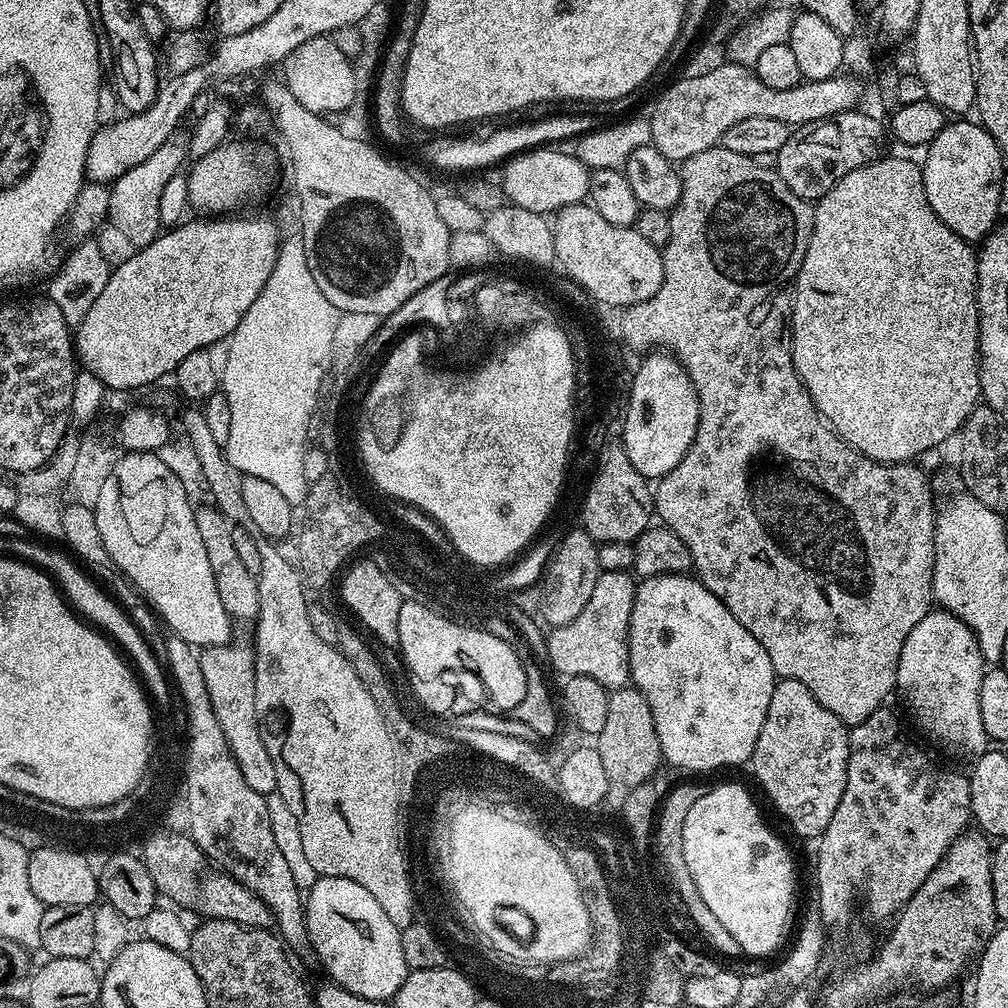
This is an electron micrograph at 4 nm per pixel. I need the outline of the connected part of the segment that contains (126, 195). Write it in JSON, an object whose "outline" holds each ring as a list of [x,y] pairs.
{"outline":[[[163,149],[154,150],[149,158],[131,167],[124,175],[120,175],[111,183],[110,204],[107,206],[107,221],[131,245],[131,249],[145,248],[159,236],[162,225],[160,222],[160,199],[167,183],[181,173],[182,168],[174,162],[171,166],[162,166]]]}

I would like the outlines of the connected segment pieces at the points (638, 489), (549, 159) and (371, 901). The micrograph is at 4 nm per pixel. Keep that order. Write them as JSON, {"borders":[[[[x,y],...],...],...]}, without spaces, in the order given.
{"borders":[[[[615,445],[604,449],[603,459],[600,461],[600,473],[591,490],[582,496],[582,501],[584,501],[584,505],[580,508],[581,521],[579,520],[579,523],[584,531],[590,534],[590,538],[600,546],[605,546],[604,544],[631,545],[650,527],[654,520],[653,485],[647,476],[638,474],[638,470],[634,470],[634,462],[630,462],[626,450],[620,452]]],[[[556,146],[537,147],[531,151],[521,152],[513,156],[503,165],[504,173],[498,176],[504,195],[513,205],[525,210],[532,210],[541,214],[555,214],[560,209],[571,204],[583,204],[588,200],[588,185],[590,183],[590,169],[583,164],[571,151],[559,152]]],[[[319,877],[314,886],[307,889],[304,917],[308,940],[316,952],[319,967],[324,967],[332,975],[329,976],[331,983],[340,984],[350,994],[371,1000],[388,1002],[395,997],[410,971],[406,958],[402,958],[401,927],[390,922],[386,910],[378,906],[376,899],[363,886],[358,886],[358,882],[350,882],[350,878]]]]}

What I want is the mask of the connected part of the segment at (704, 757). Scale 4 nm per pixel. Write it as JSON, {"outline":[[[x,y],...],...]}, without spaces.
{"outline":[[[675,572],[645,576],[637,583],[636,601],[634,610],[630,610],[628,627],[628,675],[631,683],[646,698],[665,765],[673,764],[674,767],[685,768],[688,772],[712,772],[715,768],[728,768],[731,764],[747,765],[751,761],[758,734],[762,734],[762,722],[766,722],[766,710],[770,710],[770,698],[774,696],[778,677],[774,666],[770,666],[770,654],[762,650],[758,638],[754,638],[754,634],[750,634],[750,630],[746,630],[742,622],[738,622],[738,618],[734,618],[734,614],[730,614],[723,602],[695,575]]]}

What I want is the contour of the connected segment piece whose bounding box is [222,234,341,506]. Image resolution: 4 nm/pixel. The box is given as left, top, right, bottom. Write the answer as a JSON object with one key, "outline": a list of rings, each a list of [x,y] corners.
{"outline":[[[296,234],[285,235],[262,294],[254,298],[254,306],[250,306],[242,322],[238,322],[227,341],[228,357],[224,364],[222,360],[222,391],[230,402],[230,438],[223,445],[224,455],[240,474],[271,482],[285,496],[286,502],[294,506],[307,501],[304,476],[301,476],[301,437],[304,436],[308,409],[313,396],[317,395],[321,369],[325,367],[341,318],[341,312],[334,305],[329,306],[317,289],[318,282],[314,282],[314,274],[310,274],[310,262],[306,262],[304,241]]]}

